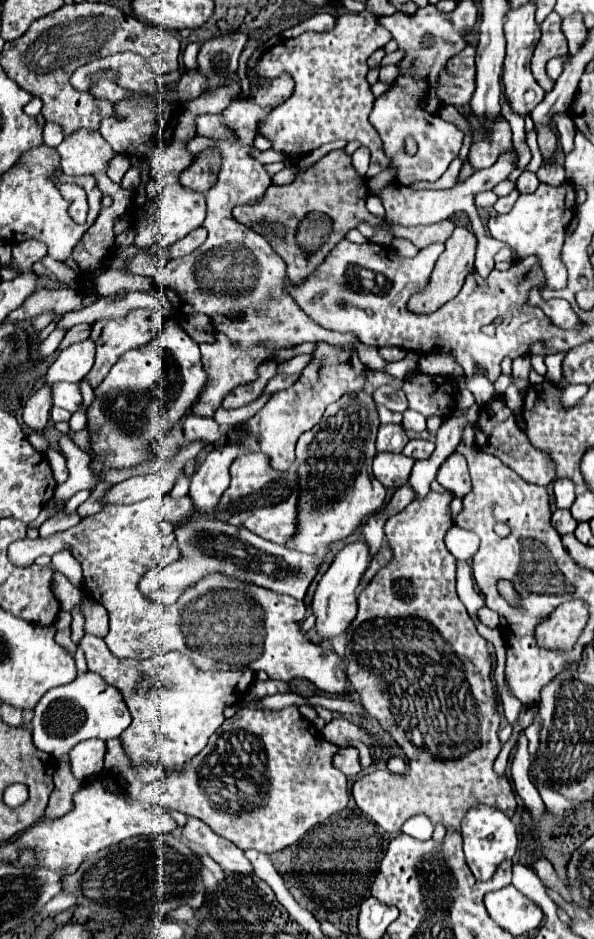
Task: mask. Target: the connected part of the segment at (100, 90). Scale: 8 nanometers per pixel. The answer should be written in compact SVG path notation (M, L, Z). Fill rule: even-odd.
M97 81L95 83L95 87L91 89L93 91L93 95L95 97L101 97L101 99L107 99L107 101L111 101L111 103L115 103L115 101L121 101L121 99L125 99L129 93L125 91L125 89L121 89L121 87L117 87L115 83L109 83L109 81Z

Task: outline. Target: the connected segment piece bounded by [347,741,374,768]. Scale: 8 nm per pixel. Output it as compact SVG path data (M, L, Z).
M349 741L347 747L349 746L358 749L362 768L368 768L374 763L370 750L364 743L359 741Z

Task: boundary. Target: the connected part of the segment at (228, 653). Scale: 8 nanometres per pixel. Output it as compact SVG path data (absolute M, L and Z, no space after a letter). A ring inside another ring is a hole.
M151 499L131 503L131 505L105 505L97 515L81 519L81 523L75 525L73 529L55 533L53 537L39 537L39 539L25 537L25 539L11 543L9 559L19 567L27 567L39 555L55 555L57 551L67 549L83 567L83 591L87 589L89 597L97 599L109 611L109 633L105 637L105 643L115 657L149 659L149 657L155 657L167 651L179 651L179 653L189 655L201 671L253 669L253 671L265 671L269 679L279 679L279 681L291 681L295 677L303 677L315 683L317 689L325 693L333 693L333 695L353 693L347 681L345 669L343 669L343 657L331 649L313 645L301 633L301 623L305 619L303 601L297 601L289 595L279 595L269 589L249 585L245 581L237 581L237 579L231 579L219 573L207 575L201 581L193 583L189 589L185 589L185 593L173 605L163 605L159 601L145 597L137 589L141 575L157 567L157 563L175 563L181 559L181 549L177 549L177 545L151 547L151 543L145 541L141 533L133 529L133 515L149 515L151 509L157 509ZM221 593L227 593L227 603L221 601Z

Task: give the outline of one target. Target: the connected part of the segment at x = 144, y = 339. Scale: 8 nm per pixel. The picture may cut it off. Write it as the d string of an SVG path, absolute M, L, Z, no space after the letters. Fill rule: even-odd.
M133 309L133 313L127 313L125 317L119 317L119 319L103 319L99 321L97 325L93 325L93 331L99 329L97 337L91 335L97 343L97 355L95 355L95 365L93 369L89 371L89 375L85 377L91 387L95 389L101 379L105 379L105 375L109 373L111 365L129 349L135 349L135 347L141 347L145 343L149 343L153 339L153 335L159 331L159 325L161 325L161 315L159 313L151 313L149 309Z

